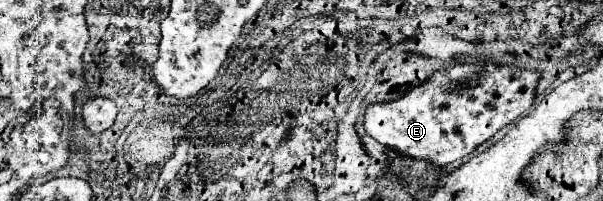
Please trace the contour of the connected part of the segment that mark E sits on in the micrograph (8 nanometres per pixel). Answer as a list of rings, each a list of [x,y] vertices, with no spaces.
[[[491,60],[457,64],[457,66],[451,66],[449,70],[447,68],[437,70],[421,86],[411,88],[397,100],[371,104],[365,110],[363,128],[373,140],[395,150],[403,158],[423,160],[423,162],[431,162],[435,166],[447,168],[451,162],[469,156],[479,144],[493,138],[503,126],[521,118],[535,102],[535,96],[537,96],[535,88],[537,88],[539,78],[541,78],[541,74],[535,70],[523,70],[523,68],[513,68],[507,64],[495,64]]]

